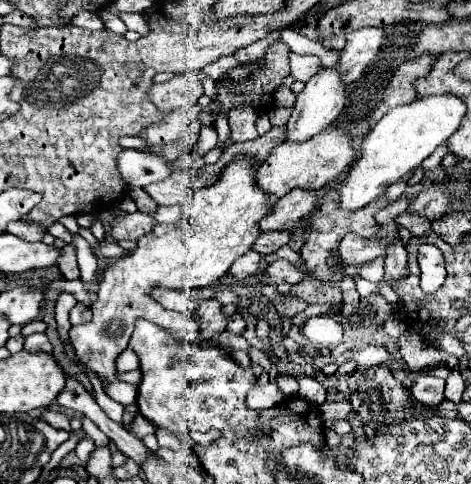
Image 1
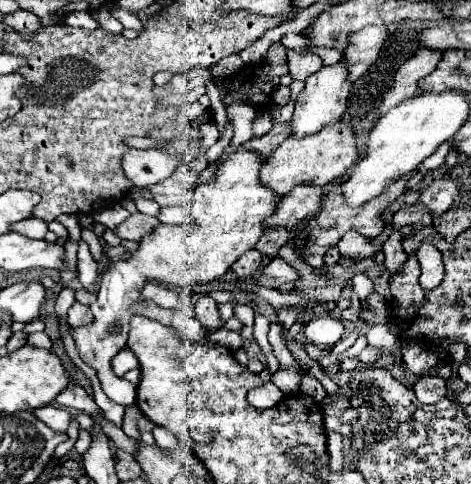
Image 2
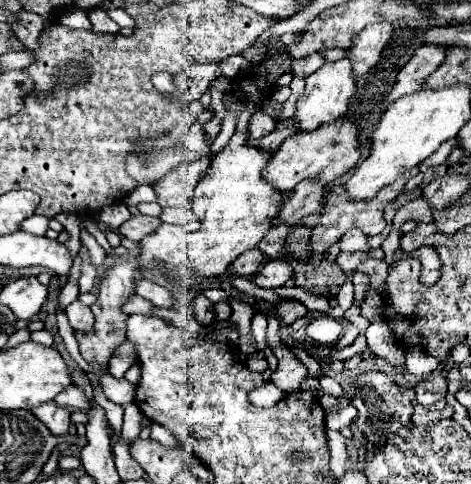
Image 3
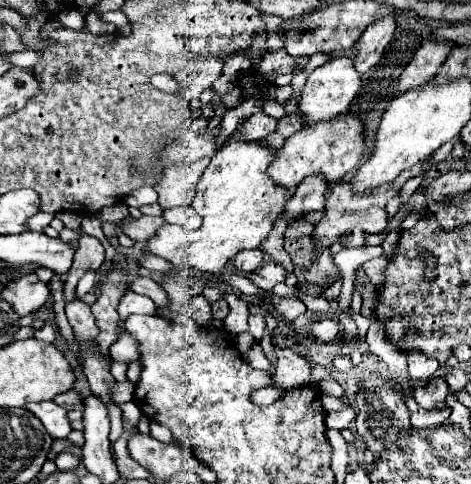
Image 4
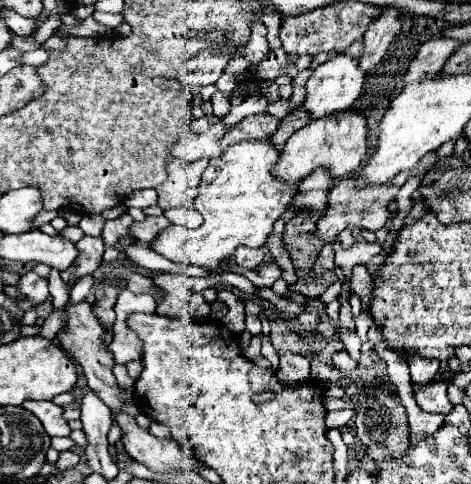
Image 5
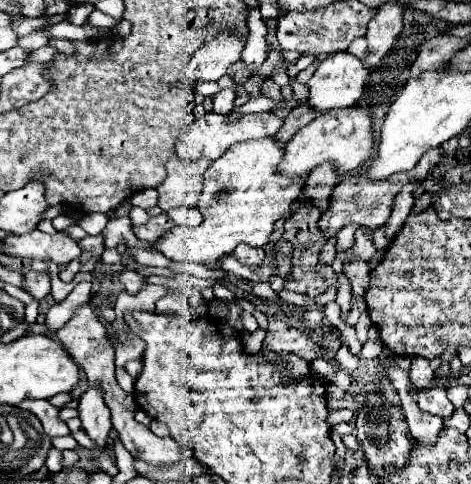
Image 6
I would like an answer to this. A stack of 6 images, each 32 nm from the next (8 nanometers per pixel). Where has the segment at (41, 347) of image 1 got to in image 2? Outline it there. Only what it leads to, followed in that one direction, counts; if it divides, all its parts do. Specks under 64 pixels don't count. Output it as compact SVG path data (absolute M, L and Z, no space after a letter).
M44 331L35 332L28 335L27 343L46 349L51 349L53 345L51 339Z

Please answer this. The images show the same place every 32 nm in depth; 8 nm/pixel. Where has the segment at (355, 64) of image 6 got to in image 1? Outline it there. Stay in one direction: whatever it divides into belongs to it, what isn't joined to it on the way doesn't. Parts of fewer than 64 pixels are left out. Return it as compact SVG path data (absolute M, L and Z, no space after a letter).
M322 68L318 74L314 74L308 82L306 88L298 94L296 104L294 104L294 112L288 120L288 140L300 142L300 140L308 140L316 134L320 134L324 128L328 128L344 110L346 104L346 96L348 96L348 86L342 82L342 72L338 72L336 68Z

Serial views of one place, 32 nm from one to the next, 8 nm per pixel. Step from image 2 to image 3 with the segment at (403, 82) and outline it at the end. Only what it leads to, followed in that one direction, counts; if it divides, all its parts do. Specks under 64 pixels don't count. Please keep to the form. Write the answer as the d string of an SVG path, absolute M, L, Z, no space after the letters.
M422 44L414 56L410 58L410 62L400 70L398 78L396 78L396 86L392 88L392 92L386 96L386 106L392 104L394 100L418 92L422 90L422 84L428 76L432 76L432 72L436 72L438 64L444 62L446 58L446 46L430 46L430 44Z

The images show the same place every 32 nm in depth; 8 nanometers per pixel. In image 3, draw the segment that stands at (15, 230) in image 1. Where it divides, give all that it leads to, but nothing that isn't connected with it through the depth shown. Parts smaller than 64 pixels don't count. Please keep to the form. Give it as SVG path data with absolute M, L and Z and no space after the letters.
M34 214L34 216L30 216L28 220L22 222L22 230L24 232L30 232L30 234L36 234L36 236L44 236L46 234L46 228L48 228L48 222L50 222L48 216Z

